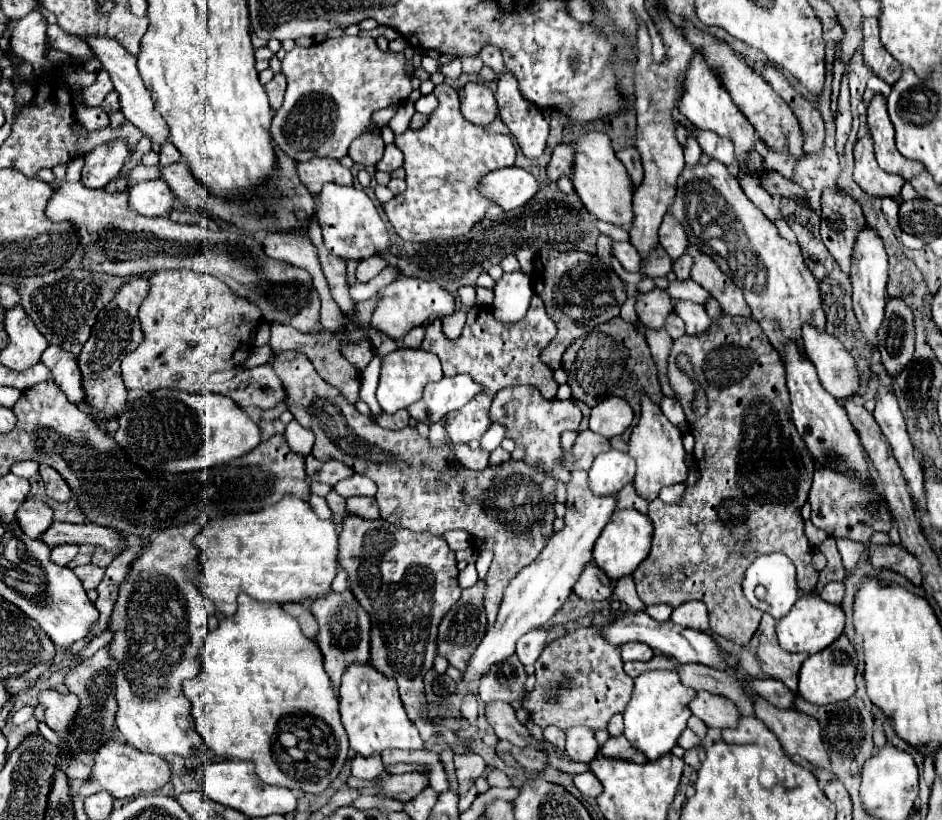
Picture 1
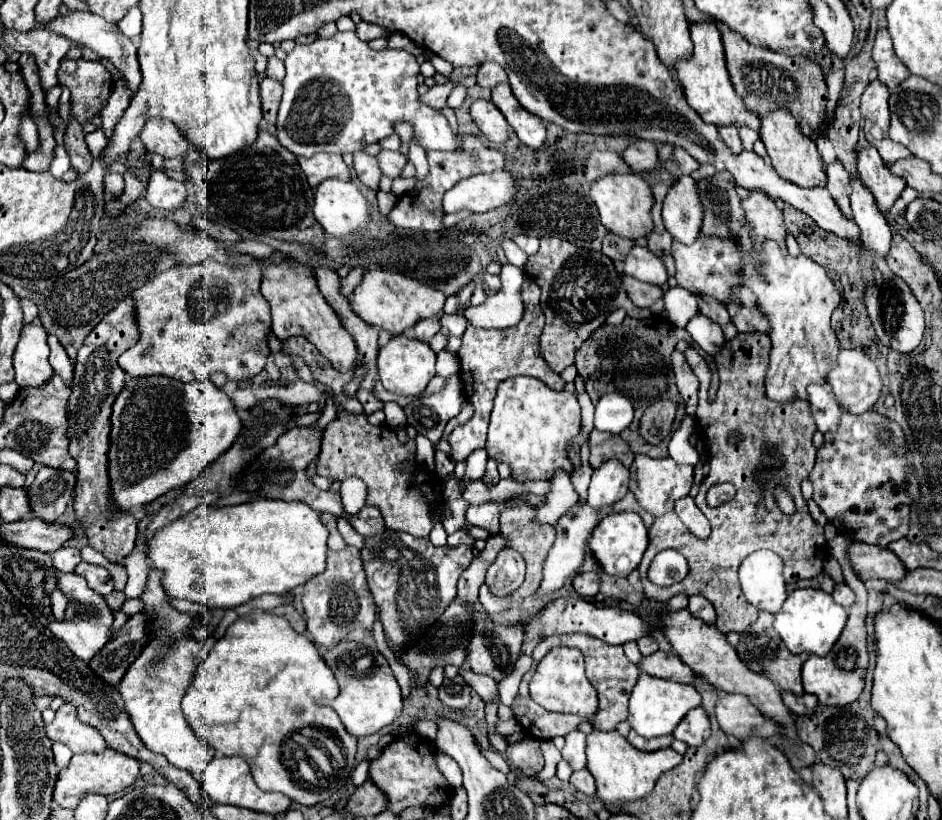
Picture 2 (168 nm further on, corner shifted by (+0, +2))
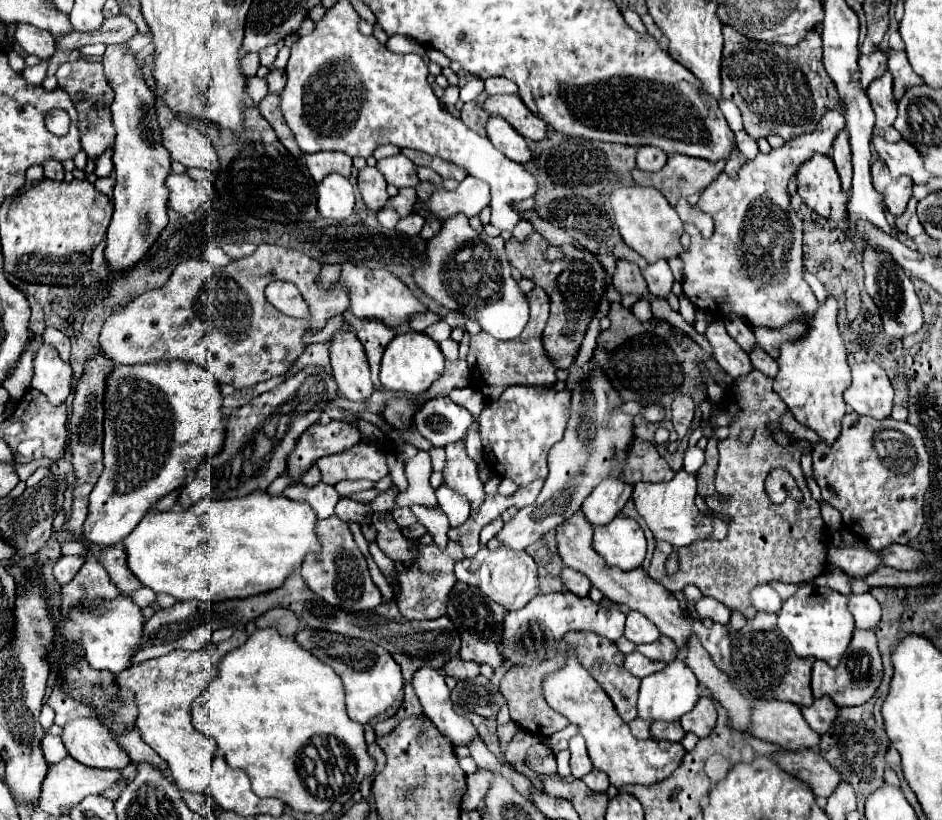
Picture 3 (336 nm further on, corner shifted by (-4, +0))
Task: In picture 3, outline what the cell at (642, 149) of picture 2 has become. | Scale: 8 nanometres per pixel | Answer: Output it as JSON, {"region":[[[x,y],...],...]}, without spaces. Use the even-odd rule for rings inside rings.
{"region":[[[642,146],[638,148],[638,156],[636,156],[636,162],[638,162],[638,168],[640,170],[646,170],[646,172],[658,172],[664,164],[666,164],[666,154],[652,148],[652,146]]]}

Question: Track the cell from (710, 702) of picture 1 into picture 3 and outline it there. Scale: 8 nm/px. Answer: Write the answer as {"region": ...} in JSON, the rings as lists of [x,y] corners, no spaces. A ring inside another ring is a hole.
{"region":[[[758,700],[752,710],[752,736],[774,742],[784,750],[814,748],[820,744],[816,734],[802,716],[800,706],[780,700]]]}

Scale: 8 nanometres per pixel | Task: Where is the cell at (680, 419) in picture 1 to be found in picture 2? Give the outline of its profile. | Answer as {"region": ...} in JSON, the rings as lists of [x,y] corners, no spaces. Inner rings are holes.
{"region":[[[684,414],[680,426],[676,428],[676,432],[672,434],[672,440],[668,444],[668,452],[670,456],[680,462],[680,464],[690,464],[696,466],[700,462],[700,454],[698,450],[692,446],[692,434],[696,430],[696,420],[690,414]]]}

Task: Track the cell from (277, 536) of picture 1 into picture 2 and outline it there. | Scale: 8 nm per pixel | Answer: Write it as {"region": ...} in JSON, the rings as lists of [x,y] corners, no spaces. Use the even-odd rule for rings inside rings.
{"region":[[[256,498],[252,502],[220,510],[206,504],[198,506],[156,532],[148,548],[148,558],[156,568],[164,570],[162,584],[172,598],[200,602],[208,608],[230,610],[262,594],[286,594],[324,572],[328,552],[326,540],[328,528],[322,524],[320,514],[308,504]]]}

